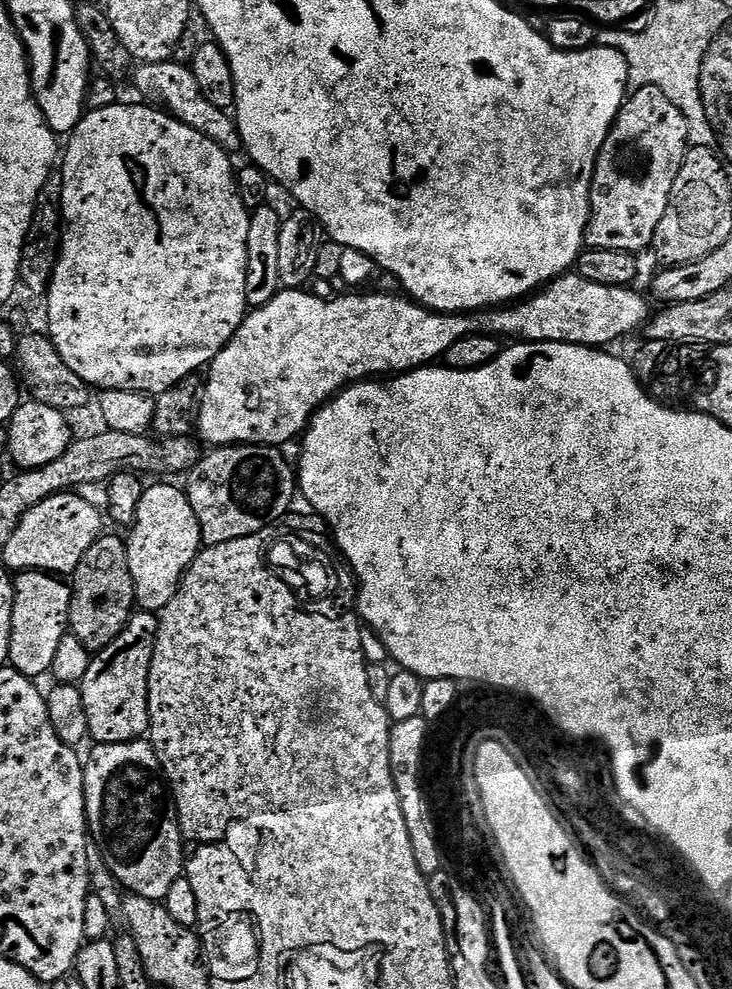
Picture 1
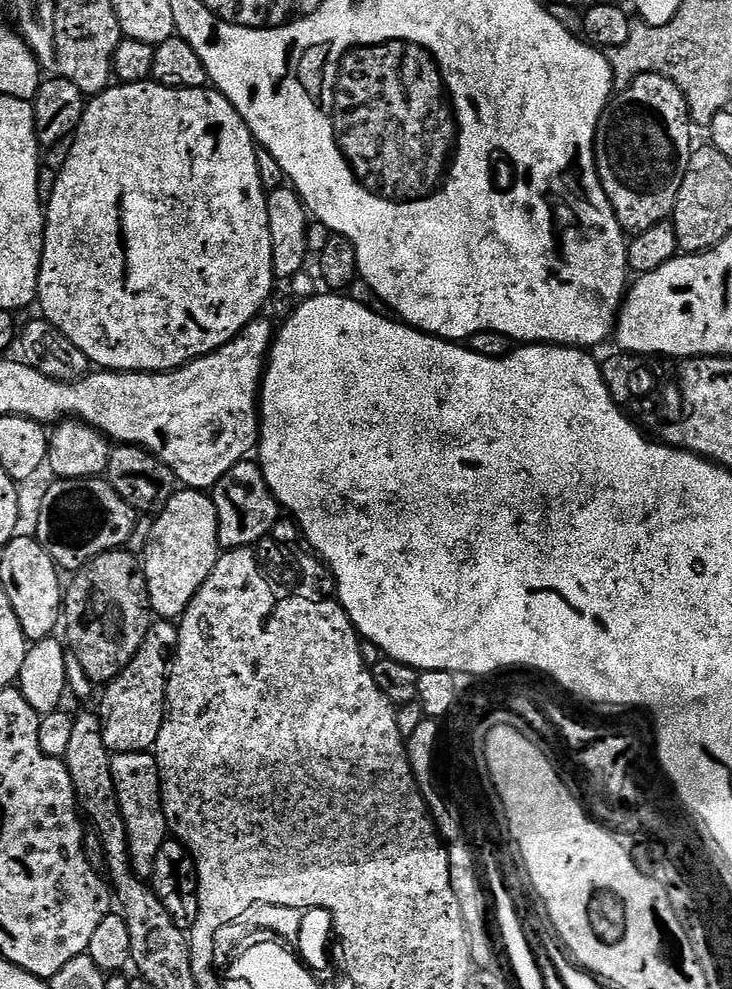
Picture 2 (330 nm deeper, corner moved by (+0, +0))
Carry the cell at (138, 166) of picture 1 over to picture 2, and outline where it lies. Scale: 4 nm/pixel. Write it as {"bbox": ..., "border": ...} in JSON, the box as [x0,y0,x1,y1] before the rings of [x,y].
{"bbox":[38,80,274,372],"border":[[[147,80],[141,84],[122,84],[109,86],[98,96],[93,96],[87,101],[87,108],[82,114],[81,124],[71,137],[72,149],[68,152],[68,157],[64,160],[64,165],[60,168],[60,177],[52,184],[52,193],[46,196],[46,211],[44,214],[44,249],[42,250],[42,262],[40,263],[40,273],[38,274],[38,308],[43,319],[49,320],[97,369],[109,372],[172,372],[176,368],[182,368],[190,361],[196,360],[200,356],[210,354],[218,350],[226,342],[234,339],[250,321],[257,319],[261,315],[260,307],[268,300],[268,295],[272,292],[274,285],[274,273],[272,270],[272,247],[270,246],[270,218],[268,217],[268,197],[262,186],[262,178],[259,177],[259,164],[256,157],[258,147],[256,139],[252,137],[251,130],[246,126],[246,122],[234,110],[234,106],[221,92],[209,86],[207,88],[167,88],[152,80]]]}

